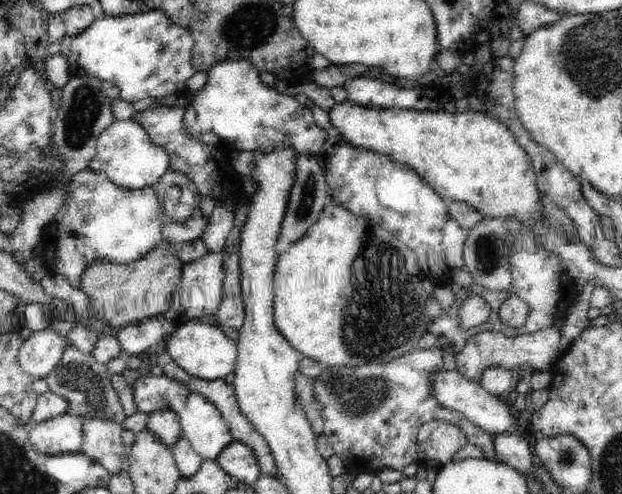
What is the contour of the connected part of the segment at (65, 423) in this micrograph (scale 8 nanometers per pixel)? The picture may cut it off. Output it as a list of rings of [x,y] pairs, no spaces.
[[[65,413],[29,426],[28,439],[41,454],[60,455],[82,450],[82,420]]]

